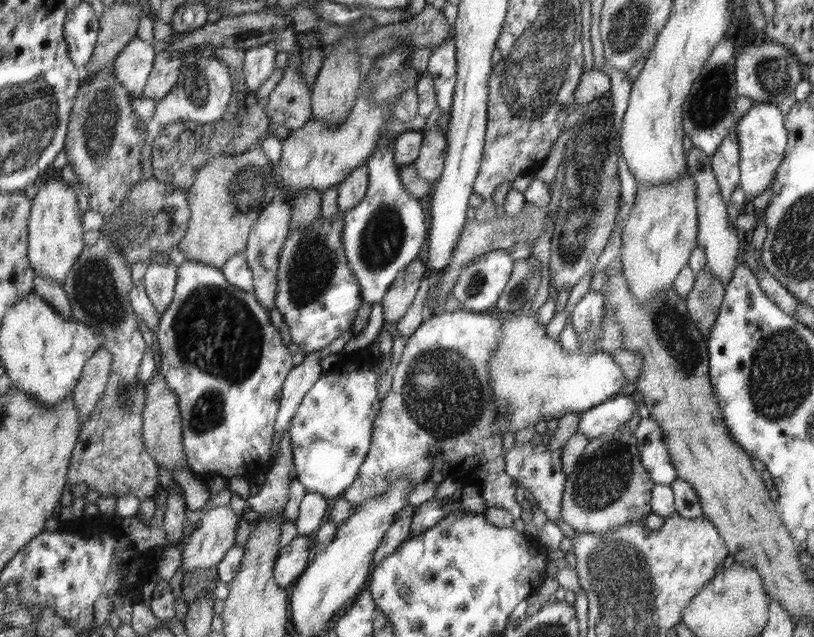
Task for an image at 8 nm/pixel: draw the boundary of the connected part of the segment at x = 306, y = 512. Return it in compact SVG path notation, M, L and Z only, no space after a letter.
M306 493L300 503L298 519L294 525L299 536L312 536L322 521L329 518L332 501L316 493Z

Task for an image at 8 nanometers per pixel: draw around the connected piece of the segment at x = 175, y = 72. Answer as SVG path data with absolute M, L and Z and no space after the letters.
M158 52L141 97L158 102L168 95L181 78L183 56L179 52Z

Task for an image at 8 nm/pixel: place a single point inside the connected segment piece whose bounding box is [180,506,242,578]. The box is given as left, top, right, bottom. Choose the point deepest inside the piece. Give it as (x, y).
(206, 546)

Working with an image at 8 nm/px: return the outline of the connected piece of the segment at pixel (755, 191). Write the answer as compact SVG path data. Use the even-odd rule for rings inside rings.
M754 103L742 119L738 120L736 132L740 142L741 190L750 203L758 194L762 194L774 182L778 167L785 160L784 150L788 150L789 129L784 128L784 116L780 107L774 103Z

